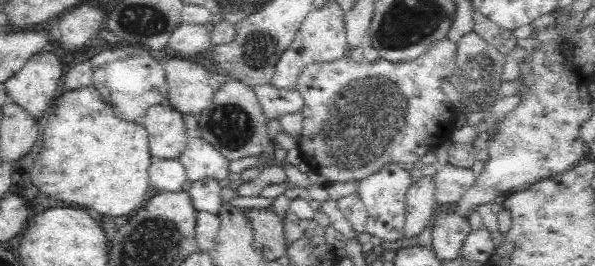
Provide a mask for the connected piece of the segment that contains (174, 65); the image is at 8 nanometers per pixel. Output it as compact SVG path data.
M174 58L164 64L164 70L166 70L168 84L168 101L176 110L182 112L183 115L196 115L210 108L215 92L209 82L211 75L204 65L192 63L191 60Z

